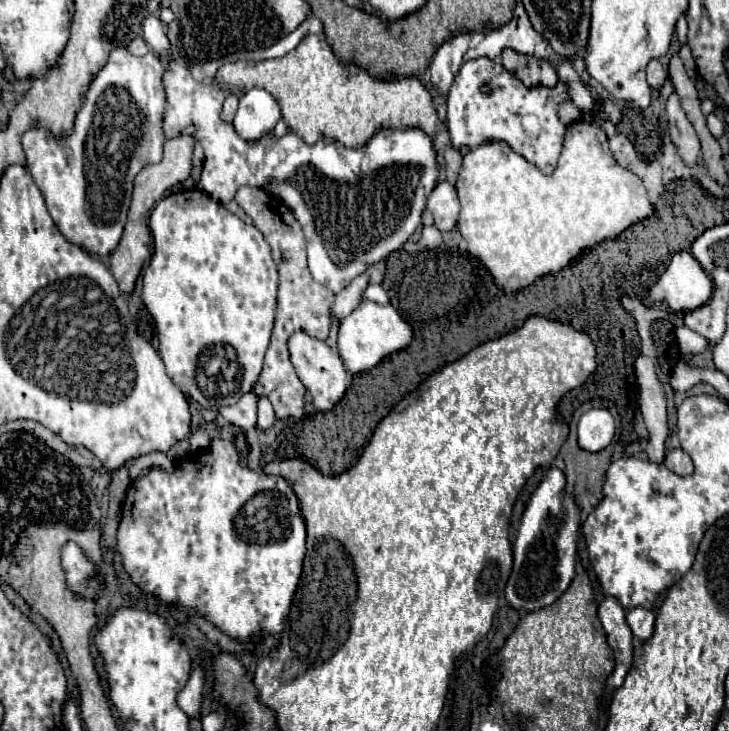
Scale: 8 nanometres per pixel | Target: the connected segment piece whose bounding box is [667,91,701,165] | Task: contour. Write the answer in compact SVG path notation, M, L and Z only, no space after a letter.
M673 91L667 99L667 119L669 119L669 133L673 143L677 145L679 155L683 157L683 161L687 165L695 165L701 157L701 145L699 145L699 137L691 125L691 121L687 119L683 107L681 107L681 99L679 95Z

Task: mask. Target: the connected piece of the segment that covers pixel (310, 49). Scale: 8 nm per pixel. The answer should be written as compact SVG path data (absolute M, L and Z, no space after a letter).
M323 33L317 35L307 35L293 51L289 51L285 57L279 59L267 59L267 61L235 61L235 63L225 63L219 67L215 75L217 83L221 89L233 93L233 95L243 95L243 89L249 91L253 87L261 87L269 91L281 105L281 113L285 123L293 133L303 137L305 143L313 145L319 137L331 137L347 147L361 147L365 145L371 135L379 129L407 129L407 127L419 127L425 133L429 133L439 149L439 153L445 157L445 167L449 173L449 183L455 185L457 173L461 167L461 153L457 153L451 143L447 131L443 133L443 125L439 121L437 109L433 105L429 89L417 79L417 77L399 77L395 81L385 81L385 79L375 79L371 77L363 67L353 65L353 63L341 63L335 53L331 51L327 39Z

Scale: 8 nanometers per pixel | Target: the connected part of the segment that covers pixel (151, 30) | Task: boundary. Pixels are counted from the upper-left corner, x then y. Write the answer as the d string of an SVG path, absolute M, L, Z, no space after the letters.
M155 15L145 17L145 21L143 21L143 37L145 37L145 41L149 43L151 49L169 49L169 41L165 37L163 23Z

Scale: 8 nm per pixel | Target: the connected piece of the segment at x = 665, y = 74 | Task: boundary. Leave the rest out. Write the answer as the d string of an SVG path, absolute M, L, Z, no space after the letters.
M651 59L647 65L647 83L653 89L661 89L667 79L669 79L669 71L661 65L659 59Z

